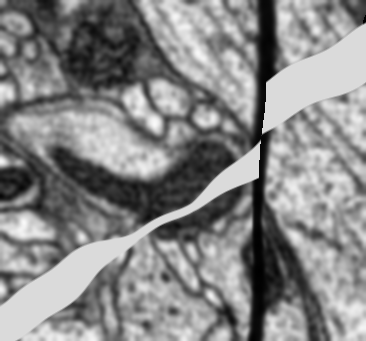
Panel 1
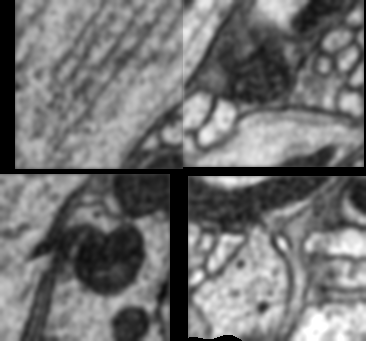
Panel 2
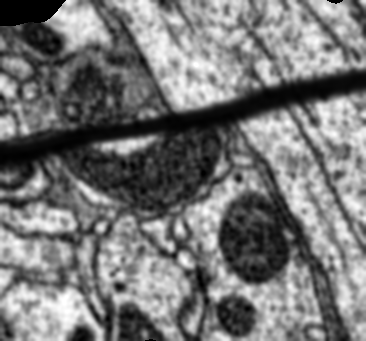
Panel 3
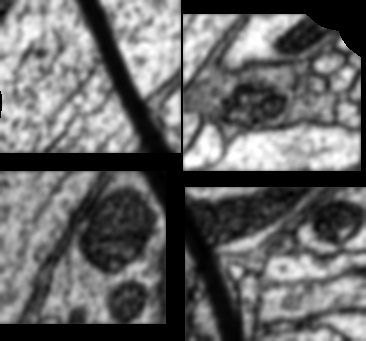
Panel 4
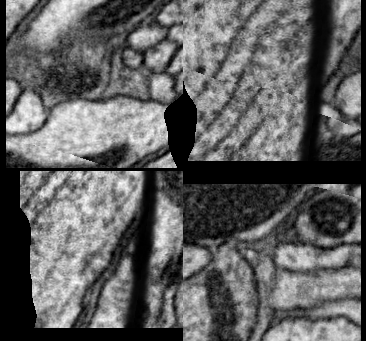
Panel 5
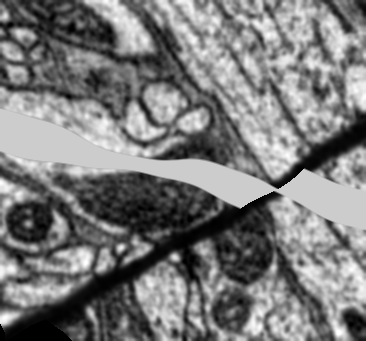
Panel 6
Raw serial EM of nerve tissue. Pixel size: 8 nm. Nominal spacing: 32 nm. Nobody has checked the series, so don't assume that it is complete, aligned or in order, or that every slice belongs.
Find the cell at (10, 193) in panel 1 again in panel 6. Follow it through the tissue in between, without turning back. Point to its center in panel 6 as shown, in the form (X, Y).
(27, 222)

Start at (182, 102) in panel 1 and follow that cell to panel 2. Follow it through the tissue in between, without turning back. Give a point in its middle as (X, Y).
(189, 116)

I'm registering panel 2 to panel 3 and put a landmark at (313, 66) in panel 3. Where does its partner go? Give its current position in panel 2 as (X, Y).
(55, 41)

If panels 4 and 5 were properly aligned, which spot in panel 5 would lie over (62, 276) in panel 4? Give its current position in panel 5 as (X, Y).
(114, 295)

